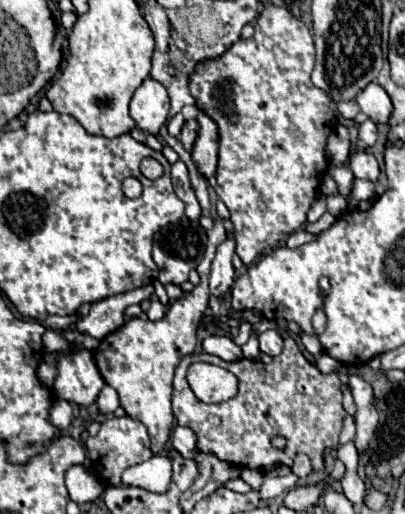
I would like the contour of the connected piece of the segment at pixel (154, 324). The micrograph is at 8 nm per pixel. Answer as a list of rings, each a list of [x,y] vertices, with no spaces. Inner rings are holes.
[[[216,219],[214,227],[208,231],[208,249],[198,265],[198,275],[202,277],[200,285],[194,287],[192,293],[186,293],[184,297],[176,299],[164,319],[150,321],[132,317],[128,323],[124,323],[118,331],[104,337],[100,341],[100,347],[94,351],[94,361],[104,377],[104,381],[114,387],[120,395],[120,405],[126,409],[126,413],[134,419],[140,419],[150,433],[152,439],[152,453],[160,453],[164,443],[170,437],[170,429],[174,423],[170,397],[172,397],[172,379],[174,369],[178,367],[180,359],[194,353],[196,349],[196,329],[200,325],[200,319],[204,317],[208,309],[208,275],[210,265],[216,253],[216,247],[226,241],[226,231],[222,227],[222,221]]]

